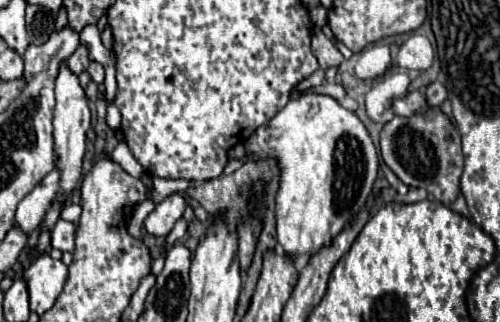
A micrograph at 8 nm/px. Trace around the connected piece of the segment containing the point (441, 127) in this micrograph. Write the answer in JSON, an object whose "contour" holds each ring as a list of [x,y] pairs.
{"contour":[[[426,108],[410,118],[394,116],[388,124],[384,124],[380,134],[382,160],[386,166],[412,188],[422,188],[428,196],[446,206],[452,206],[460,196],[460,176],[464,168],[460,132],[456,124],[440,110]]]}

